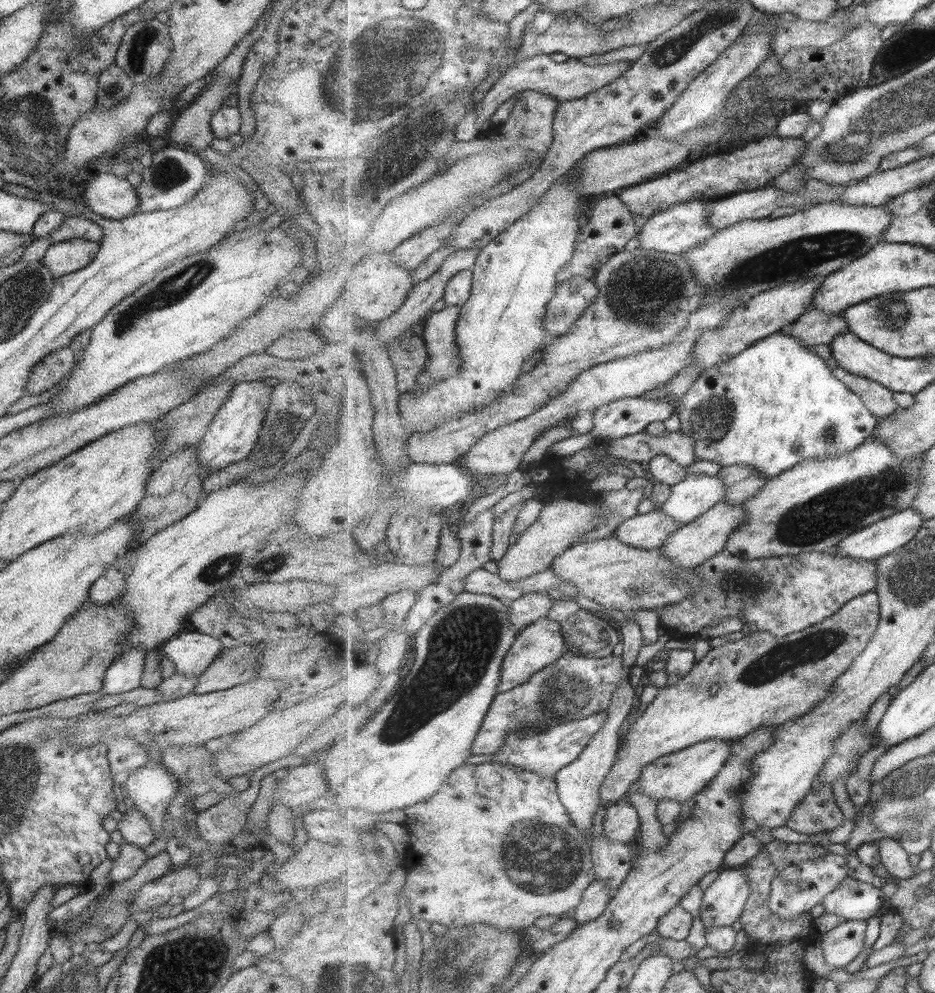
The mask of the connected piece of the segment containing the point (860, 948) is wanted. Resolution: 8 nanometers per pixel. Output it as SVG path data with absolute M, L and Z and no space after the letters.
M846 921L822 936L822 946L829 966L844 969L866 949L869 921Z

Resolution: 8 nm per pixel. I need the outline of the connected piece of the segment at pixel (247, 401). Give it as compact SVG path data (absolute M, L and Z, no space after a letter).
M264 380L235 384L230 397L225 404L222 404L210 423L208 431L198 443L200 448L198 460L202 462L201 468L205 468L206 475L222 471L230 467L232 463L240 462L252 455L252 450L260 437L262 423L267 416L269 402L274 398L272 389L264 383Z

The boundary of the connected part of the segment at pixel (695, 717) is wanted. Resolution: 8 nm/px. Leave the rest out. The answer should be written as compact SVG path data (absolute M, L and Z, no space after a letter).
M877 590L874 592L868 592L864 596L856 597L851 600L840 612L834 614L831 618L828 618L823 624L816 624L814 627L807 628L802 632L796 632L795 634L788 636L774 636L770 632L762 632L751 634L748 636L748 640L740 640L736 642L724 642L715 645L697 665L694 670L688 675L682 682L678 682L675 686L666 686L659 691L655 700L649 705L648 709L641 719L638 719L631 729L628 729L628 733L625 734L626 741L622 740L621 750L619 751L618 760L612 769L612 773L608 775L608 779L604 785L602 785L602 798L606 802L618 803L622 799L629 796L631 787L641 778L645 768L651 766L653 762L656 762L662 756L672 754L674 752L680 752L680 750L686 750L690 746L694 746L700 742L706 742L708 740L716 740L716 738L722 738L722 740L732 740L744 738L752 734L758 727L766 725L766 723L776 723L781 726L784 723L796 718L806 715L806 713L812 711L814 707L820 705L824 699L828 698L830 691L834 689L836 681L854 665L854 661L864 654L864 651L868 648L868 645L875 638L875 634L880 630L881 626L881 596Z

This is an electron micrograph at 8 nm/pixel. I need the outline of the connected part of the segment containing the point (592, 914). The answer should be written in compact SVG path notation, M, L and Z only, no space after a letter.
M597 881L588 888L582 905L578 907L572 917L580 926L598 920L608 910L612 900L613 896L609 887L601 881Z

